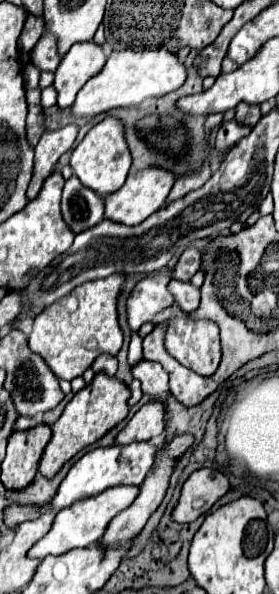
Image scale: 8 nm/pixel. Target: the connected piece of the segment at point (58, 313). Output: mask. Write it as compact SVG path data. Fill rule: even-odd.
M120 272L82 284L74 288L66 298L56 302L50 310L44 310L44 314L38 314L34 318L34 328L28 336L28 344L46 360L46 364L58 378L72 380L76 376L82 376L84 370L102 352L118 354L124 342L124 334L118 324L118 296L124 282L126 274Z

